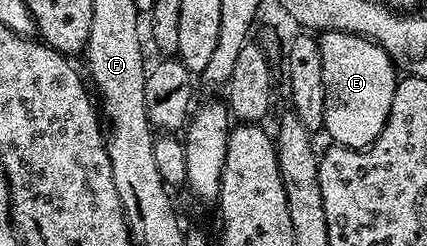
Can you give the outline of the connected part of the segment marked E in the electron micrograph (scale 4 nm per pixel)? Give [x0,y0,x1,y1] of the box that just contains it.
[318,30,398,149]

